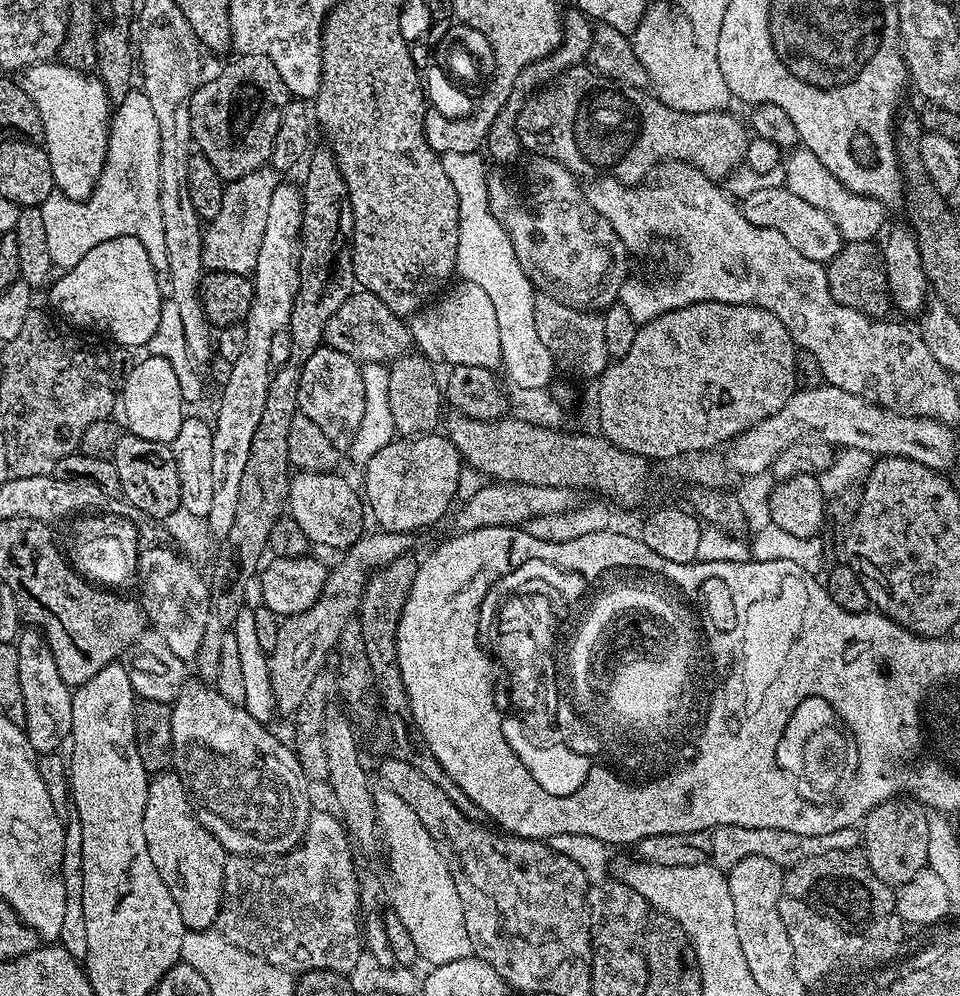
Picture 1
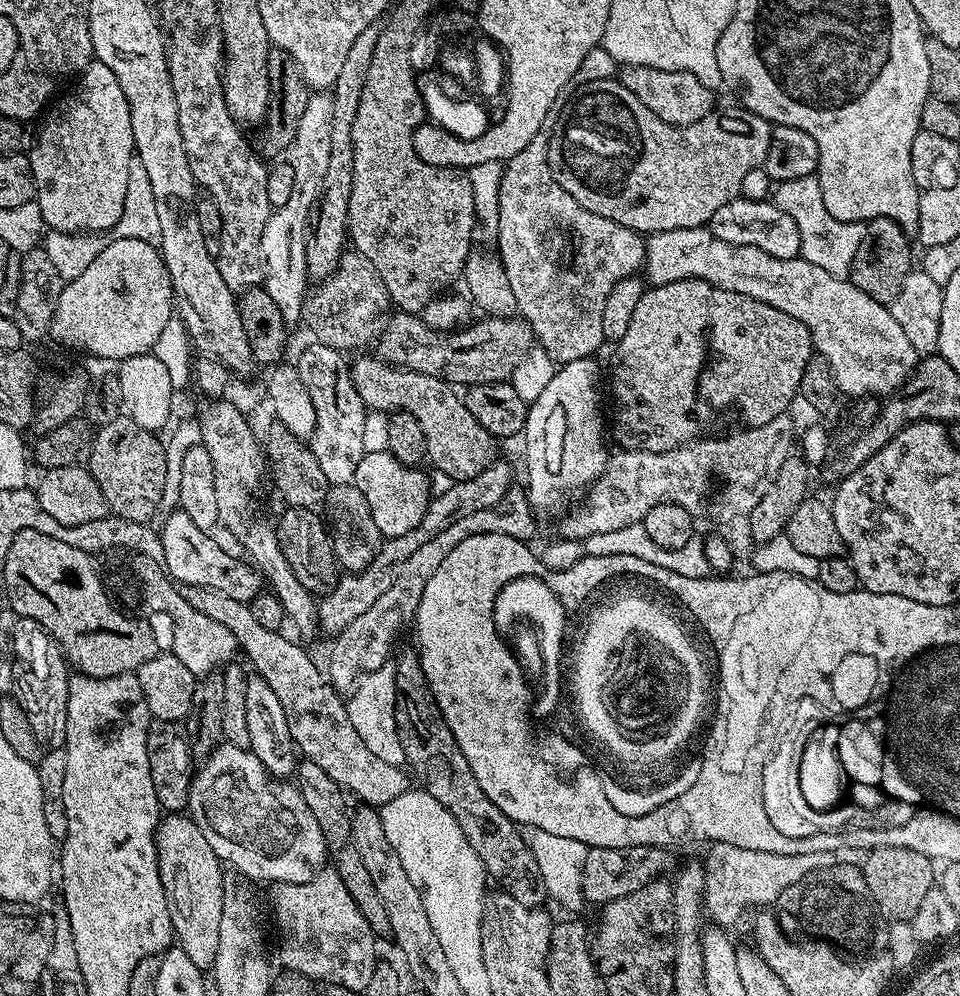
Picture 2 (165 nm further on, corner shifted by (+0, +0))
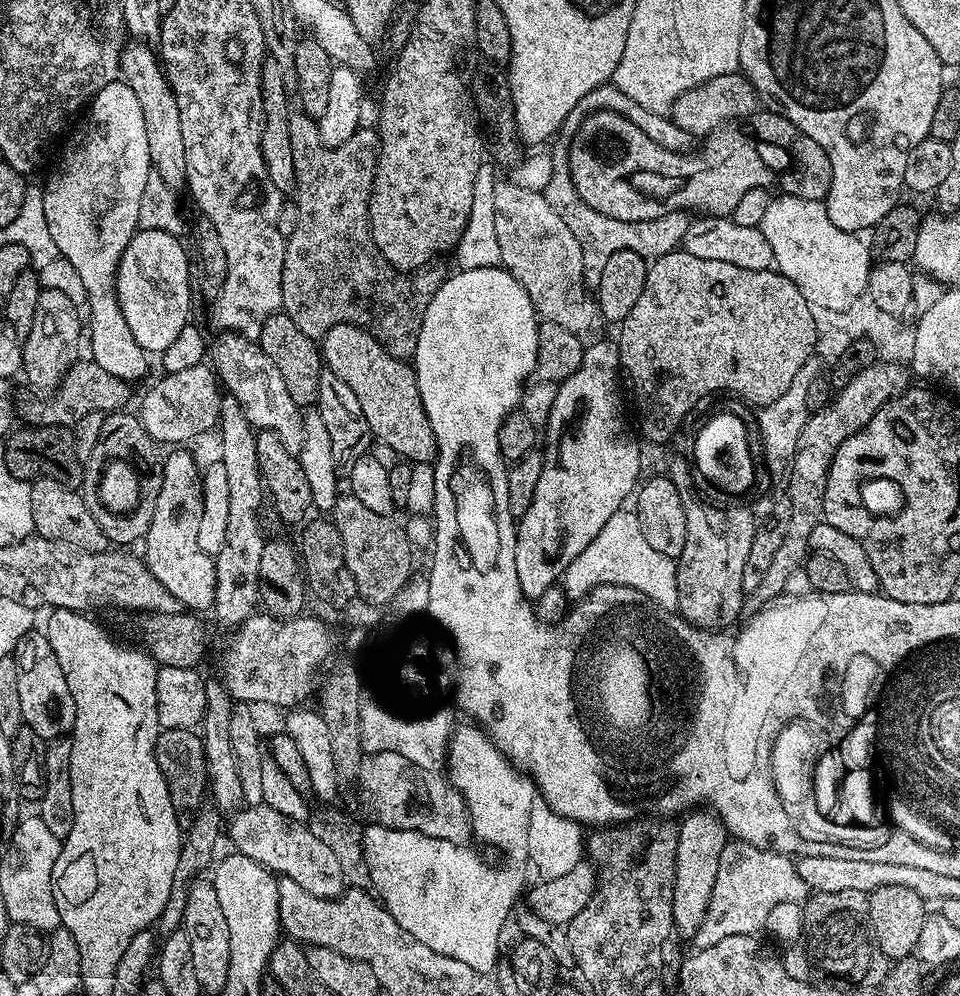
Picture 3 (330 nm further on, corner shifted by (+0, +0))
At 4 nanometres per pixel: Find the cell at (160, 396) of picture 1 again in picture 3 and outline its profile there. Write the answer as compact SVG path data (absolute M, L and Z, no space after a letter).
M120 78L102 86L92 103L87 105L86 112L89 112L89 116L76 129L71 129L72 137L65 142L64 153L56 169L49 174L48 181L43 181L42 206L46 210L46 226L50 226L54 246L58 246L61 257L70 262L78 278L82 278L82 286L88 295L86 328L92 331L91 359L102 366L102 370L114 374L114 378L135 382L147 374L150 356L142 346L138 346L138 342L134 342L134 334L130 334L130 326L126 326L126 318L122 318L116 297L116 268L130 238L138 231L142 193L146 191L146 178L150 178L154 171L150 162L150 145L146 139L146 121L142 118L142 105L134 90L130 90L130 86Z

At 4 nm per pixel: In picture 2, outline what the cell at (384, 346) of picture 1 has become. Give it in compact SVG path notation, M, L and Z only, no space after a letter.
M397 311L395 315L383 325L384 333L382 328L375 355L387 364L437 376L453 386L511 381L514 370L528 359L534 348L532 327L515 315L480 318L484 320L453 331L436 331L419 315L410 312Z

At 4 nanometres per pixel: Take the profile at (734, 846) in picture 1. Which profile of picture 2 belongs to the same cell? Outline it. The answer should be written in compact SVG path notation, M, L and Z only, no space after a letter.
M712 842L707 845L708 852L712 855L712 865L707 865L706 886L704 887L704 907L709 917L713 916L715 923L720 926L736 924L740 920L740 915L747 908L760 910L765 906L775 905L776 899L786 890L786 886L794 886L794 882L802 882L806 874L814 870L822 870L826 866L838 866L849 863L854 856L853 849L839 848L831 852L830 850L818 850L814 854L770 854L766 850L746 850L742 846L730 846L730 842Z

